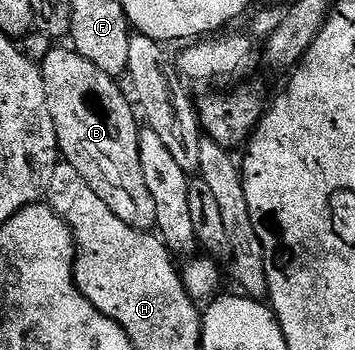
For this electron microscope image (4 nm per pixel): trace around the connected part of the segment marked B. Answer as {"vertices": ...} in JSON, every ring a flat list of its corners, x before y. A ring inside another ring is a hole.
{"vertices":[[70,46,52,47,55,48,41,62,41,70,45,81,45,97,49,101,49,113,57,129,60,156,69,165,73,165,73,169,77,169,81,177,85,177,89,189,93,189,93,193,97,193,97,197,101,197,101,201,105,201,105,205,109,205,109,209,113,209,113,213,117,213,117,217,121,217,125,225,138,231,151,231,157,221,157,205,145,186,145,173,141,173,141,123,128,92,123,92,115,84,118,83,116,76,101,73,101,69,93,65,93,61,85,61,85,57,78,55]]}

